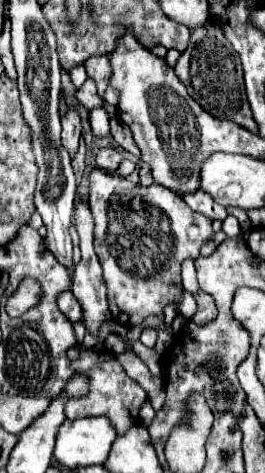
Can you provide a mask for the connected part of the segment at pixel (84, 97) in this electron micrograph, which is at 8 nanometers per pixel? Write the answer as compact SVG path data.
M86 78L86 82L82 84L82 88L76 90L74 98L86 110L92 110L92 108L100 108L102 106L102 98L96 94L96 82L92 78Z

